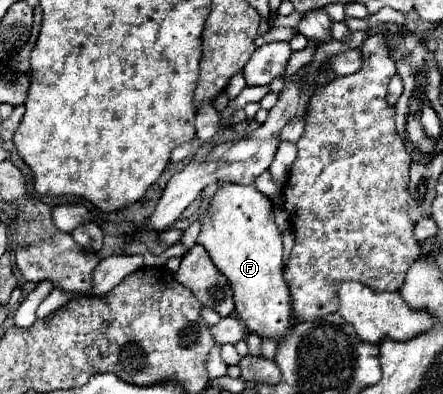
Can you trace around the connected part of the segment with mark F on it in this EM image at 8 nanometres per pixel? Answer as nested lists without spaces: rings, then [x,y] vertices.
[[[218,180],[218,192],[200,214],[202,230],[196,242],[206,248],[212,262],[230,280],[236,312],[250,332],[280,340],[294,324],[290,294],[282,278],[282,234],[274,224],[272,200],[256,190],[254,184],[238,186]]]

